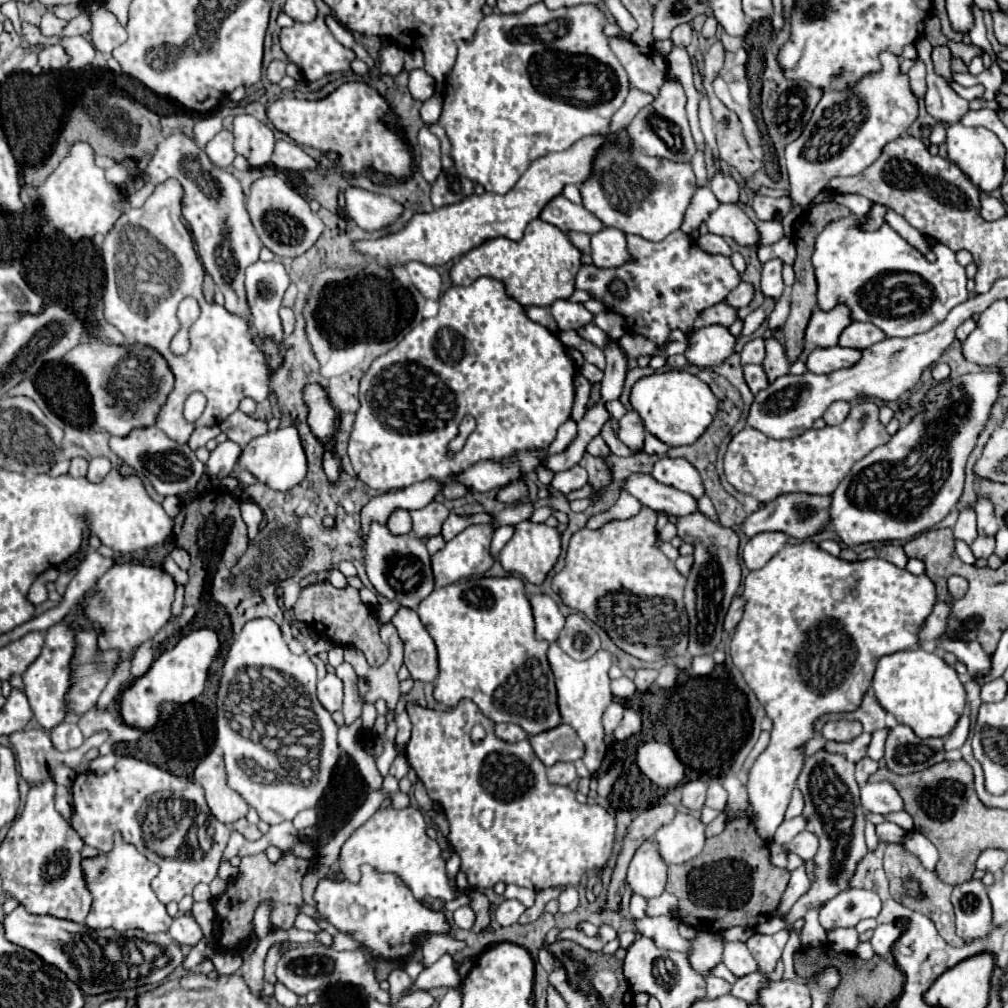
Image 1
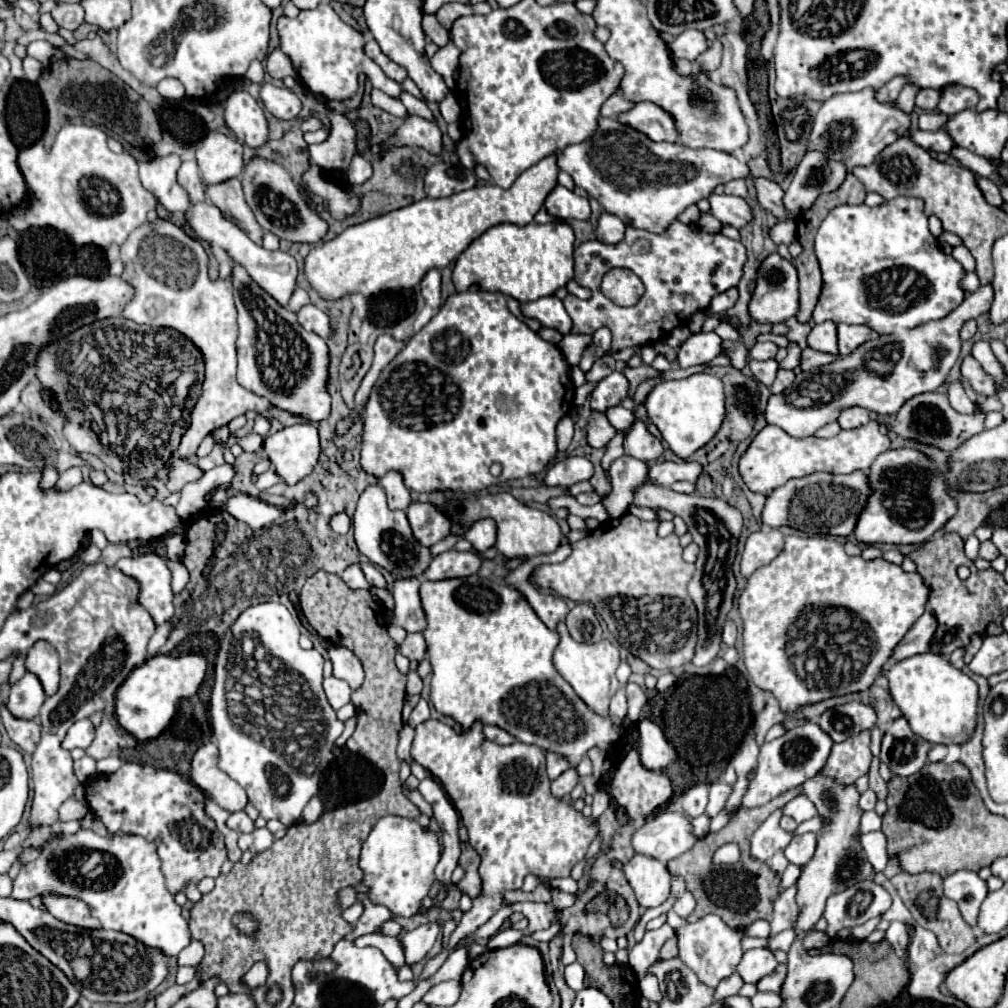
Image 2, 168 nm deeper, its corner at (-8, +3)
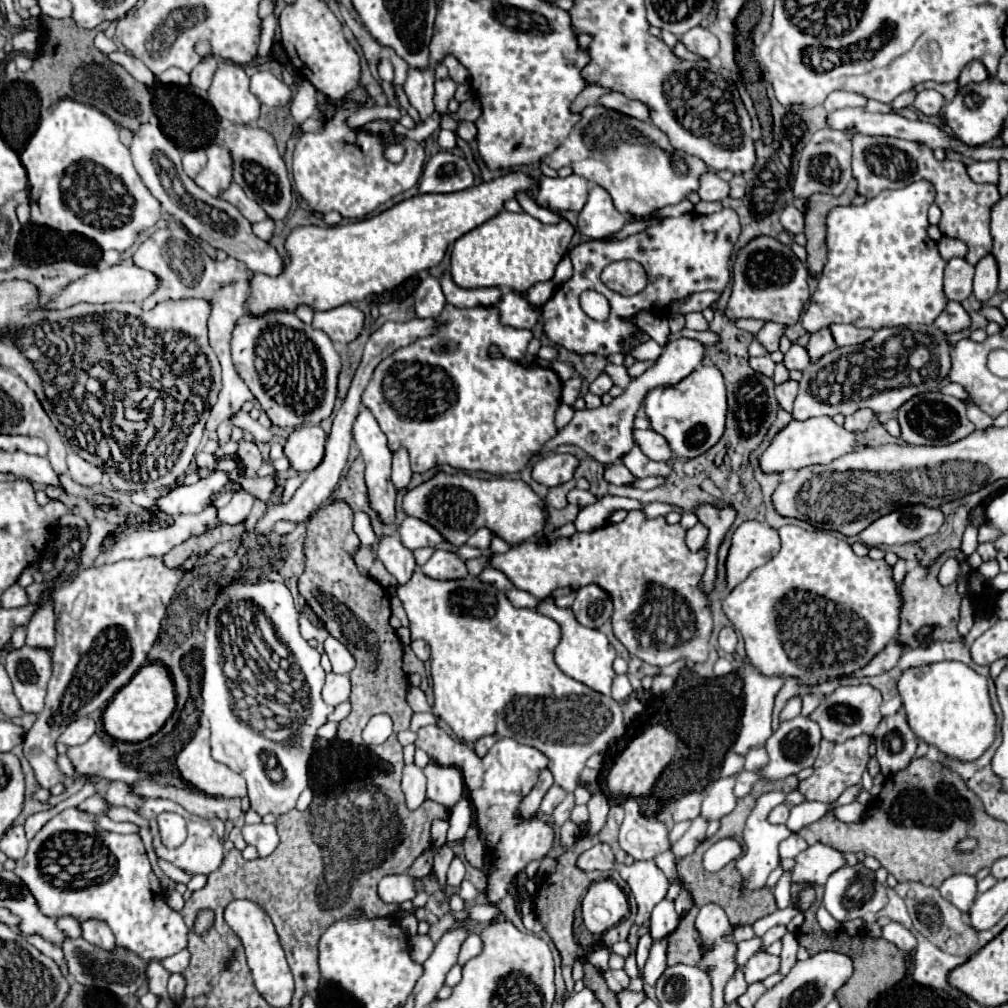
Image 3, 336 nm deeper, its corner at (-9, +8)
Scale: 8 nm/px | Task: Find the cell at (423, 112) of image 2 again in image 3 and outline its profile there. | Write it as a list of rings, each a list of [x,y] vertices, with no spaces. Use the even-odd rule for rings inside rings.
[[[384,47],[384,49],[386,49],[386,53],[388,53],[388,57],[390,57],[392,65],[394,65],[394,83],[404,83],[406,81],[406,73],[408,73],[406,61],[402,57],[398,57],[394,53],[394,49],[390,49],[390,47]]]

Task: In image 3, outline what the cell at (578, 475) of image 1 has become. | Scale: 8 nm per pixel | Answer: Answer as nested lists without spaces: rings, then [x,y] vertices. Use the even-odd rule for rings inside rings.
[[[550,453],[548,457],[542,457],[532,467],[532,479],[546,485],[546,487],[558,487],[574,477],[578,461],[572,455],[560,455]]]

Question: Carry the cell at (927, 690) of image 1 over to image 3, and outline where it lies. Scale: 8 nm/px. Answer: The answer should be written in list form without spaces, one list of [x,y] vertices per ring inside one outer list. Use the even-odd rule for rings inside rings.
[[[940,661],[904,671],[898,691],[908,725],[916,737],[958,761],[978,759],[996,739],[996,715],[988,697],[988,681],[962,661]]]

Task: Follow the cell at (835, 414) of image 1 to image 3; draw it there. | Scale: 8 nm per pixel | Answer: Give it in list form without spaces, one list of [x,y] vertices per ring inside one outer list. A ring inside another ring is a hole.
[[[860,409],[854,415],[846,417],[844,429],[850,431],[850,433],[864,433],[868,429],[868,425],[870,425],[872,419],[874,419],[874,413],[870,409]]]

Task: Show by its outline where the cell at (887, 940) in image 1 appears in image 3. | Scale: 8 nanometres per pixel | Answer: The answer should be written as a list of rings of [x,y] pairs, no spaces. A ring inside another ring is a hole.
[[[888,923],[886,927],[882,927],[882,937],[884,937],[886,941],[894,943],[898,949],[902,949],[902,951],[906,951],[906,953],[910,953],[910,951],[916,949],[916,939],[914,939],[914,935],[912,935],[906,927],[902,927],[900,923]]]

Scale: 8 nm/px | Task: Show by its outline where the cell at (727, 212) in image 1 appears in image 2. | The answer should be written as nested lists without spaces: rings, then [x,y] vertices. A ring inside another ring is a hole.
[[[709,196],[711,202],[711,214],[721,222],[721,224],[729,224],[735,228],[747,226],[753,220],[753,212],[749,208],[749,204],[743,198],[737,196]]]

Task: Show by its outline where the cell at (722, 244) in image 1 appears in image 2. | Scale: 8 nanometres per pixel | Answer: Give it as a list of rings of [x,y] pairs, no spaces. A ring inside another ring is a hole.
[[[701,214],[699,226],[701,226],[705,232],[709,232],[709,234],[719,234],[721,228],[723,228],[723,224],[721,224],[717,218],[713,218],[713,214]]]

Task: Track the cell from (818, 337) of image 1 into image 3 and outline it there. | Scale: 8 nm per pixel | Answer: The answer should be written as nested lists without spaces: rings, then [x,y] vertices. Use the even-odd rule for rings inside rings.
[[[822,329],[822,331],[818,331],[818,333],[812,333],[812,335],[810,335],[810,341],[808,341],[808,345],[806,345],[806,351],[808,351],[808,357],[810,357],[812,363],[818,361],[822,355],[834,351],[834,349],[836,349],[836,343],[834,343],[834,339],[832,339],[830,329]]]

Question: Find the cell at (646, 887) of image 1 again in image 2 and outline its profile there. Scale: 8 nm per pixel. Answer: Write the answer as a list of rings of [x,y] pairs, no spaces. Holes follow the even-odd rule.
[[[635,854],[623,866],[623,872],[643,908],[661,906],[669,898],[671,874],[663,862],[657,862],[645,854]]]

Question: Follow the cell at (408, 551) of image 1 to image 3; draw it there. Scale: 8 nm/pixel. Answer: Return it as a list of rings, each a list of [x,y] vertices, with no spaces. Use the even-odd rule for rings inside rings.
[[[362,407],[356,421],[354,421],[354,441],[356,441],[356,447],[366,463],[366,485],[368,485],[368,493],[370,493],[370,503],[372,503],[372,509],[378,511],[378,515],[382,517],[382,521],[390,523],[394,521],[394,503],[396,503],[396,489],[390,481],[390,463],[392,463],[392,451],[388,449],[388,443],[386,443],[386,435],[382,433],[378,421],[374,419],[374,415],[370,413],[370,409]]]

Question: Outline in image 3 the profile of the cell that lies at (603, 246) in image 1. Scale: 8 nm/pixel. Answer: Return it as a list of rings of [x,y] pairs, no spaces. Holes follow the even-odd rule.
[[[600,185],[590,189],[588,201],[578,217],[578,231],[590,239],[600,239],[620,231],[626,217],[614,207],[610,195]]]

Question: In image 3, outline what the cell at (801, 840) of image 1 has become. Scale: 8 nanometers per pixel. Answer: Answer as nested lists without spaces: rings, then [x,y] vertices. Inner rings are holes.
[[[792,833],[788,839],[784,839],[780,843],[780,857],[796,857],[800,851],[804,851],[808,845],[806,841],[802,841],[802,837],[798,837],[796,833]]]

